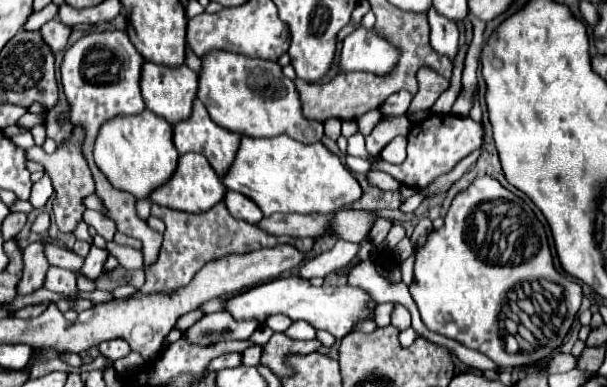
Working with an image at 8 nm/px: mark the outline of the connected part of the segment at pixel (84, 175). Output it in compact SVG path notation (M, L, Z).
M76 125L70 133L70 137L66 141L62 141L56 151L52 155L44 153L42 147L32 147L28 149L28 159L30 161L38 161L44 165L46 173L50 175L52 179L52 185L54 185L54 217L56 217L56 225L60 231L66 231L66 233L72 233L76 223L82 219L82 213L84 213L84 205L82 205L82 199L90 193L94 193L94 181L92 181L92 173L88 169L88 163L82 155L82 141L84 141L84 127Z

